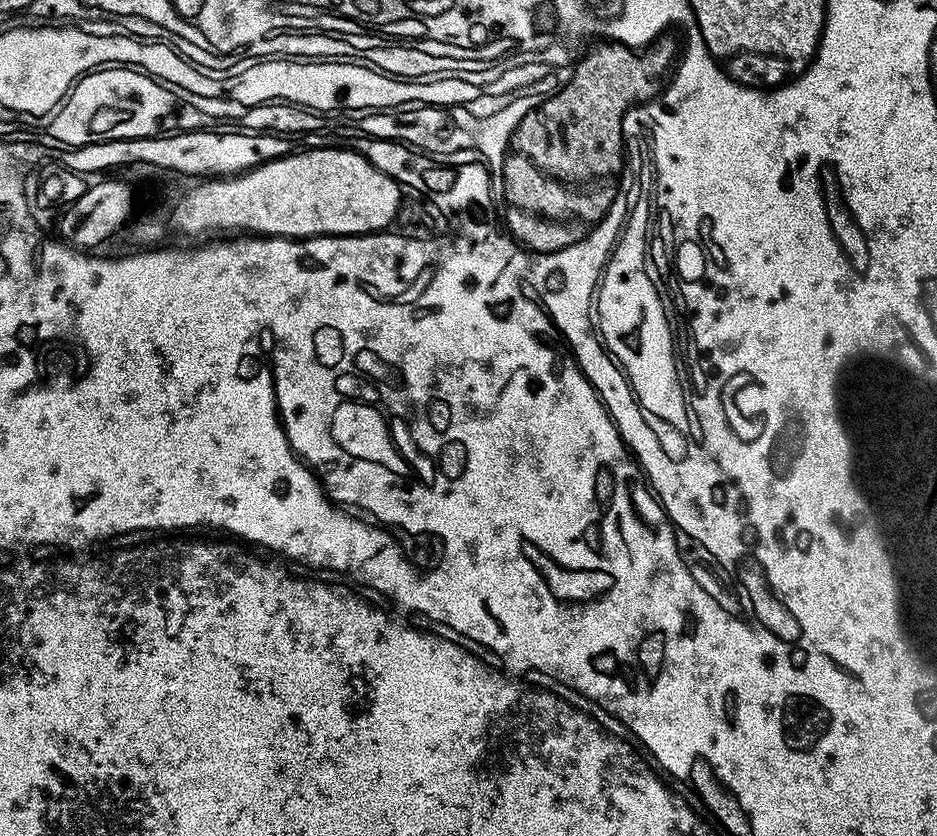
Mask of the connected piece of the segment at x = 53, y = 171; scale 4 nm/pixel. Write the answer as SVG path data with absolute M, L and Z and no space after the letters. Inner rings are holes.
M310 148L310 149L307 149L307 152L306 152L306 156L308 156L308 160L300 160L300 156L301 156L301 153L300 153L300 152L299 152L299 151L294 151L294 152L290 152L290 153L288 153L288 155L287 155L287 156L277 156L277 157L276 157L276 159L275 159L275 160L273 160L273 161L271 161L271 162L265 162L265 163L263 163L263 164L257 164L257 165L256 165L256 167L255 167L255 168L250 168L250 169L248 169L248 171L247 171L247 172L245 172L245 173L243 173L243 174L232 174L232 175L229 175L229 176L228 176L228 177L227 177L227 178L208 178L208 179L205 179L205 180L204 180L204 181L203 181L203 182L198 182L198 177L197 177L197 176L196 176L196 175L195 175L195 174L193 174L193 173L192 173L192 168L24 168L24 180L20 180L20 196L24 196L24 208L28 208L28 220L32 220L32 228L36 228L36 236L40 236L40 240L44 240L44 244L56 244L56 248L60 248L60 252L68 252L68 256L80 256L80 260L96 260L96 264L124 264L124 260L140 260L140 256L168 256L168 252L172 252L172 256L193 256L193 255L194 255L194 250L195 250L195 249L196 249L196 248L197 248L197 247L198 247L198 242L200 242L200 241L203 241L203 240L204 240L204 239L205 239L205 238L212 238L212 237L215 237L215 236L212 236L212 235L214 235L214 234L215 234L215 232L224 232L224 233L220 233L220 234L255 234L255 235L256 235L256 236L257 236L257 237L260 237L260 238L307 238L307 237L309 237L309 236L362 236L362 235L365 235L365 234L375 234L375 233L377 233L377 232L379 232L379 231L381 231L381 230L384 230L384 229L387 229L387 227L388 227L388 223L389 223L389 222L390 222L390 218L391 218L391 217L392 217L392 215L393 215L393 214L394 214L394 202L395 202L395 201L396 201L396 200L397 200L397 198L396 198L396 195L395 195L395 194L394 194L394 186L393 186L393 184L392 184L392 180L391 180L391 178L389 178L389 177L388 177L388 176L387 176L387 175L386 175L386 174L385 174L385 172L383 172L383 171L382 171L382 170L378 170L378 169L377 169L377 168L375 168L375 166L373 166L373 164L371 164L371 163L370 163L370 161L369 161L369 160L367 160L367 159L366 159L366 157L364 157L364 156L360 156L360 155L359 155L359 154L358 154L358 153L356 153L356 152L352 152L352 151L350 151L350 150L349 150L349 148Z

